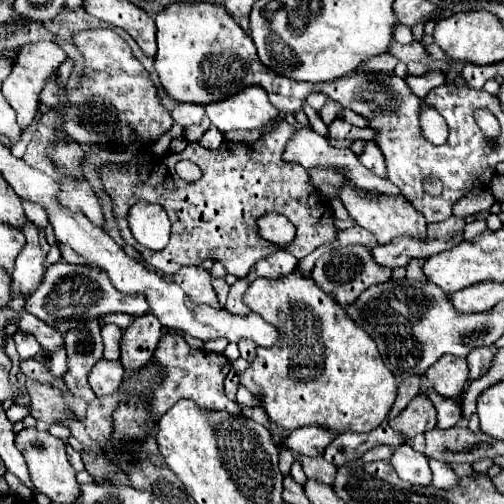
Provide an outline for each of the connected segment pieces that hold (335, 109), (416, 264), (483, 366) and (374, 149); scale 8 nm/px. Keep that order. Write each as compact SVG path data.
M328 100L322 110L320 110L320 116L324 120L326 126L330 126L330 122L334 122L338 118L338 114L342 112L342 104L334 104L334 100Z
M418 258L410 260L410 264L406 266L406 278L408 278L408 280L418 280L418 282L428 280L428 278L424 276L424 272L422 272L422 260L418 260Z
M474 348L474 352L470 352L470 356L466 356L472 380L484 376L484 372L490 368L492 356L494 356L492 348Z
M366 142L366 148L364 152L358 156L358 160L368 168L372 170L376 176L380 178L386 178L386 162L384 162L384 156L378 148L376 142Z

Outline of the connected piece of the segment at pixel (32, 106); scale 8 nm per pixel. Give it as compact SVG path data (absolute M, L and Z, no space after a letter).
M36 42L36 44L24 44L22 52L16 58L16 64L10 72L10 76L4 80L2 94L6 94L6 100L12 104L18 116L18 124L24 130L34 120L34 114L38 110L38 94L46 86L48 78L56 72L56 68L68 58L68 54L56 44L56 42Z

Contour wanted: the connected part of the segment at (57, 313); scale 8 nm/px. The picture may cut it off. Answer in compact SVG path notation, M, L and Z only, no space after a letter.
M56 262L46 268L42 284L28 296L24 310L38 316L52 328L58 328L58 332L66 334L70 328L76 328L78 324L86 324L90 320L102 320L102 316L110 312L126 312L132 316L142 316L148 312L148 304L144 296L138 294L130 296L112 288L102 268Z

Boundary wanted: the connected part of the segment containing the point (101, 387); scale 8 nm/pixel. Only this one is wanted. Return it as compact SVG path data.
M100 360L94 364L90 370L90 386L96 392L96 396L108 396L110 392L116 392L122 384L124 378L124 368L120 362L110 362L110 360Z

